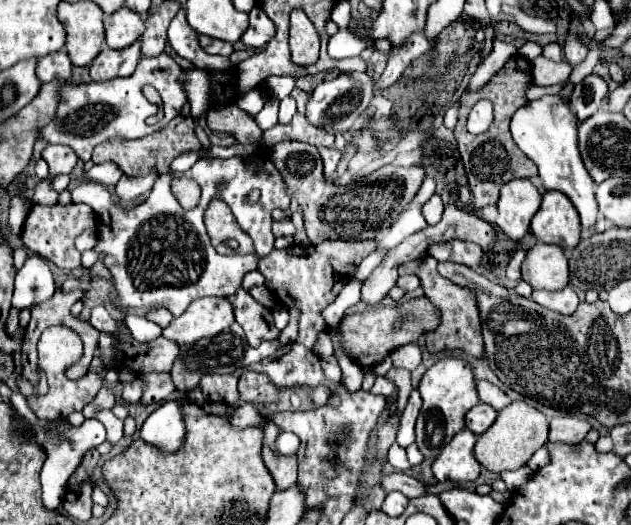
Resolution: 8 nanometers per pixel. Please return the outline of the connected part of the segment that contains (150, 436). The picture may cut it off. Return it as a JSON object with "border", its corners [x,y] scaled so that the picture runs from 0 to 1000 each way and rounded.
{"border":[[[261,764],[246,779],[223,813],[223,836],[258,863],[277,863],[293,840],[293,802],[290,802],[290,764]]]}

